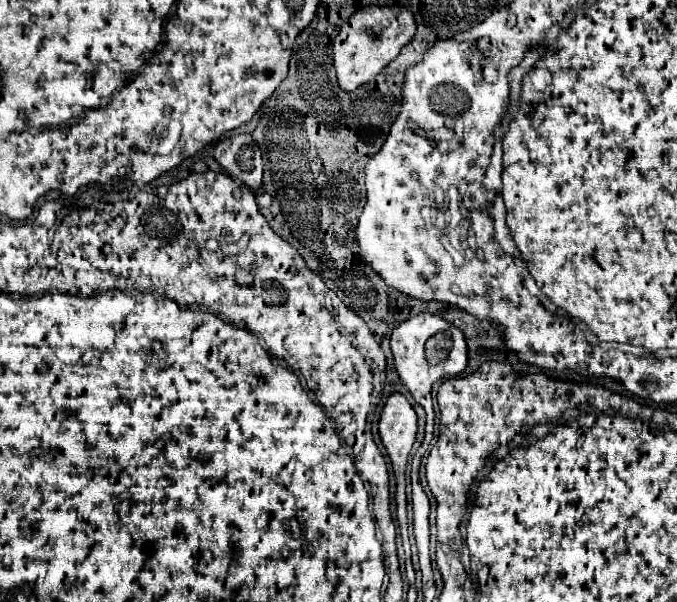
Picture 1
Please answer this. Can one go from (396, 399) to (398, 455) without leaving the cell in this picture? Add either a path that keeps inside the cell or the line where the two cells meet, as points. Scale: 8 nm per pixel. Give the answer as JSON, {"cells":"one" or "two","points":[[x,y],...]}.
{"cells":"one","points":[[406,436],[395,453]]}

